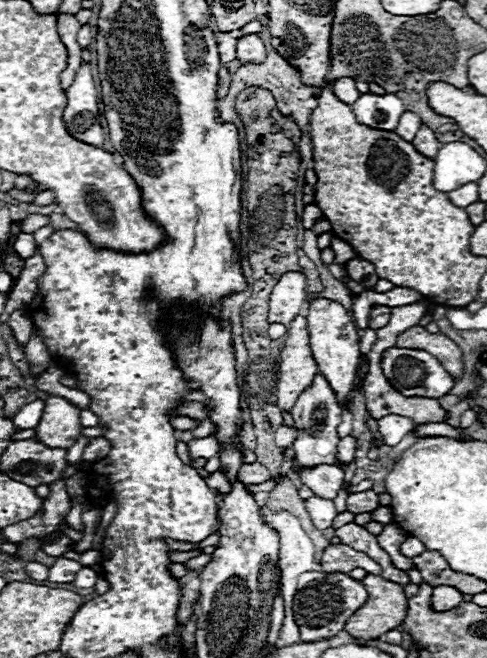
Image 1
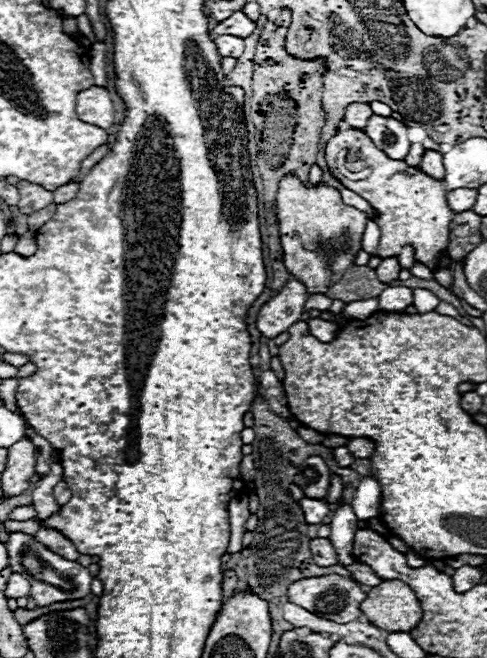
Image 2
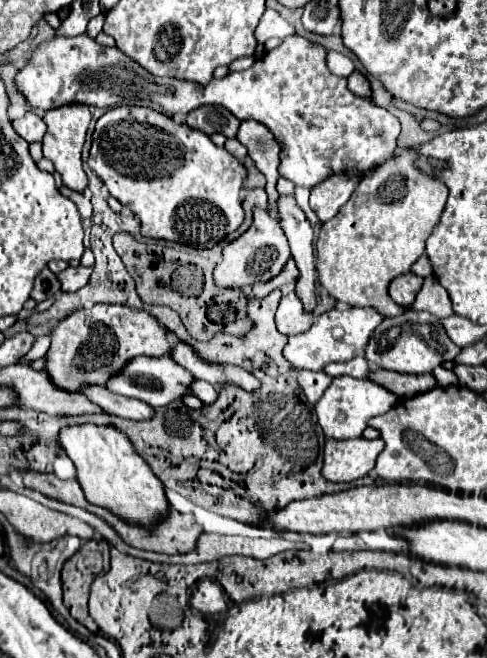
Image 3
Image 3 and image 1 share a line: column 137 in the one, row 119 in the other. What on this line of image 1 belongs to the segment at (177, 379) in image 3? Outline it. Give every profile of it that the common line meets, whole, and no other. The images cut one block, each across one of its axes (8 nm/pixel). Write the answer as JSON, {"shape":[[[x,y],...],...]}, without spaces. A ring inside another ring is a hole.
{"shape":[[[360,94],[360,98],[352,104],[352,112],[358,118],[358,122],[380,128],[380,130],[394,130],[398,126],[398,118],[404,112],[404,104],[394,94]]]}

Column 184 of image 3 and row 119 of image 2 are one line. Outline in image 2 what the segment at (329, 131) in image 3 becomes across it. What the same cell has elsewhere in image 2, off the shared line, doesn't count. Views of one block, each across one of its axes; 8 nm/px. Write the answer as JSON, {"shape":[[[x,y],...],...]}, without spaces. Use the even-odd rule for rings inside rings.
{"shape":[[[100,86],[80,92],[76,98],[76,112],[84,122],[108,130],[114,122],[114,104],[110,100],[110,92]]]}

